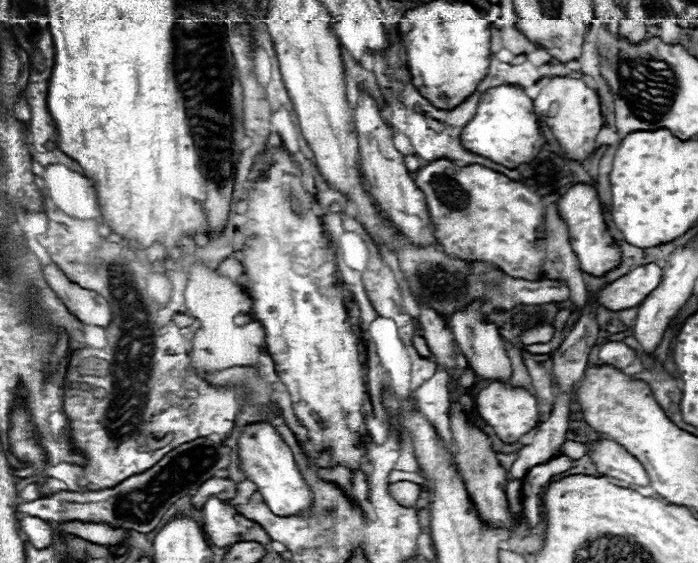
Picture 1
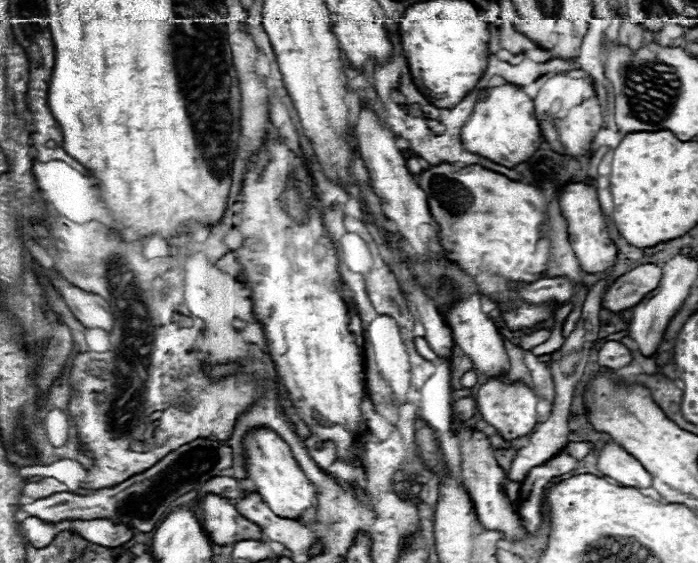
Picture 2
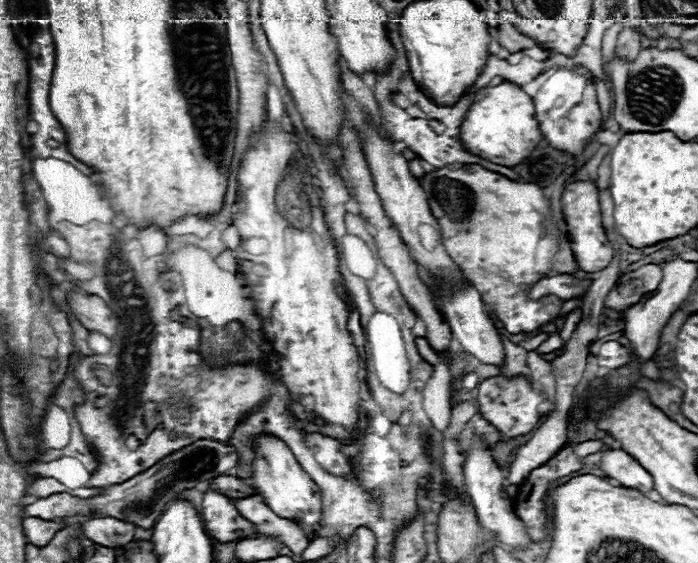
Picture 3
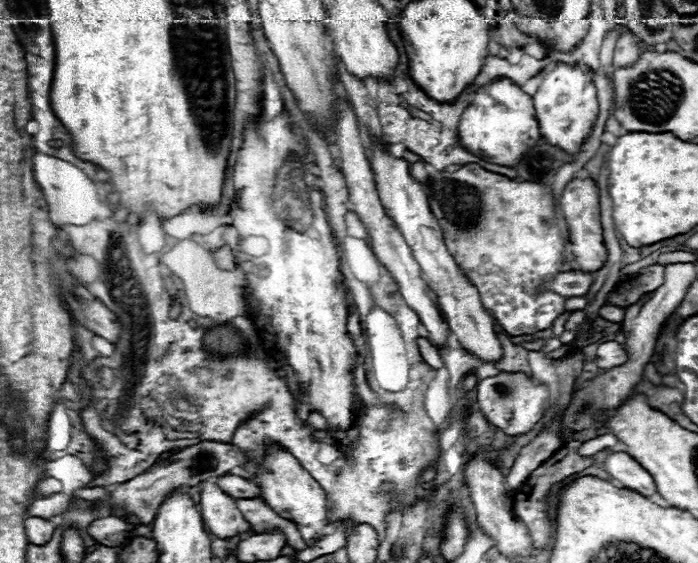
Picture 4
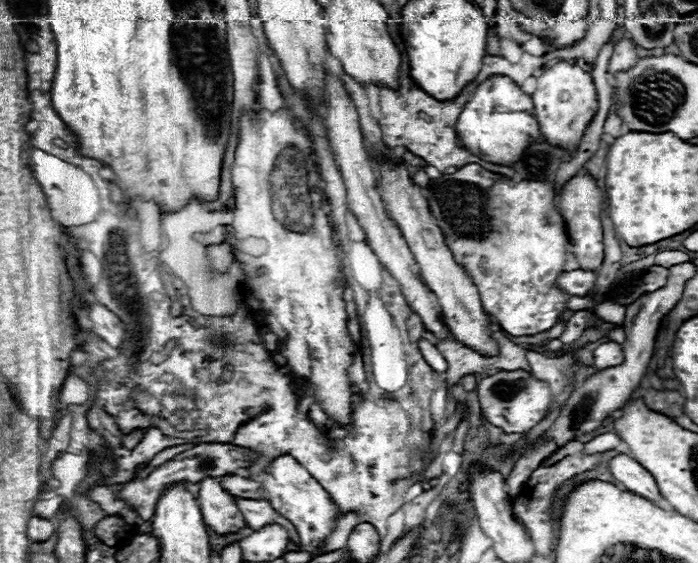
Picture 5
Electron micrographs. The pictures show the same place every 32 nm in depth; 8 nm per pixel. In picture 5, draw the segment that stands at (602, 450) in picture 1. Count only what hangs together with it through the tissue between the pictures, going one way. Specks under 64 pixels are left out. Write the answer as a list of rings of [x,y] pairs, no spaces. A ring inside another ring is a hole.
[[[620,454],[620,456],[612,458],[608,462],[608,468],[610,468],[612,476],[618,482],[622,482],[628,492],[634,492],[654,504],[658,504],[658,500],[662,500],[662,494],[656,486],[654,476],[644,466],[640,466],[636,460],[632,460],[630,456]]]

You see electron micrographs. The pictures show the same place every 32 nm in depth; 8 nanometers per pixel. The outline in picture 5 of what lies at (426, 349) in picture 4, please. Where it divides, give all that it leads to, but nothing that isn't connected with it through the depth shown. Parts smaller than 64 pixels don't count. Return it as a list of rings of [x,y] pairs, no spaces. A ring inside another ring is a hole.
[[[420,340],[418,346],[420,346],[420,352],[422,352],[424,360],[426,360],[436,372],[446,372],[446,370],[448,370],[446,358],[440,354],[440,350],[438,350],[434,344],[430,344],[428,340]]]

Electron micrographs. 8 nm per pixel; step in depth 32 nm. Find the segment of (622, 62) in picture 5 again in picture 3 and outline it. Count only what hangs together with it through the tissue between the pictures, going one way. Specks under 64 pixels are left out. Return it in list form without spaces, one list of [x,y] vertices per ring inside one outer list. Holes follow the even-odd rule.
[[[624,26],[620,36],[618,36],[616,56],[632,62],[638,56],[638,52],[640,52],[640,34],[634,32],[632,26]]]

